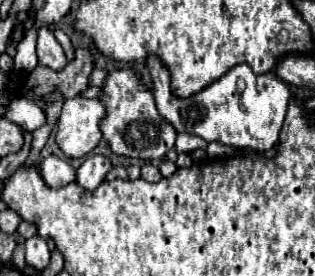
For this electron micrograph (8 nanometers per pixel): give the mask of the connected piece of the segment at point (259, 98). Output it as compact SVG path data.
M150 54L146 66L152 74L158 112L176 128L176 132L188 132L206 142L218 142L232 148L252 148L258 152L266 152L276 144L292 96L290 88L276 74L258 76L248 64L236 64L202 92L190 98L176 98L170 87L170 70L161 62L160 56Z

